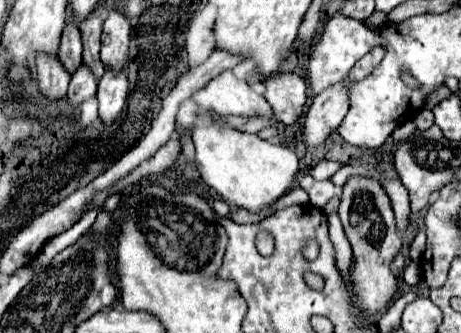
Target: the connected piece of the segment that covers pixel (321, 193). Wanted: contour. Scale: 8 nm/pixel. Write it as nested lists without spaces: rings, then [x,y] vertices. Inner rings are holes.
[[[302,175],[298,181],[298,187],[304,189],[310,195],[310,203],[316,207],[326,207],[328,199],[332,199],[334,195],[340,195],[340,187],[332,185],[328,179],[326,181],[316,181],[312,179],[312,175]]]

